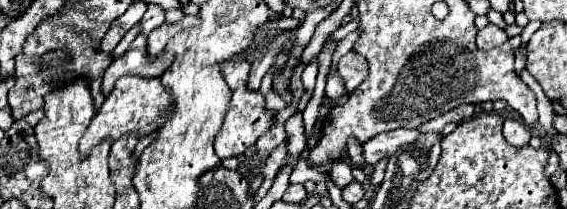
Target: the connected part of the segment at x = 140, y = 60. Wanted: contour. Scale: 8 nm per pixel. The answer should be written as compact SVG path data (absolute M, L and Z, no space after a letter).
M136 36L124 56L116 58L102 76L102 94L108 96L120 76L136 74L136 76L160 76L172 62L170 52L162 52L154 60L146 56L146 36Z

